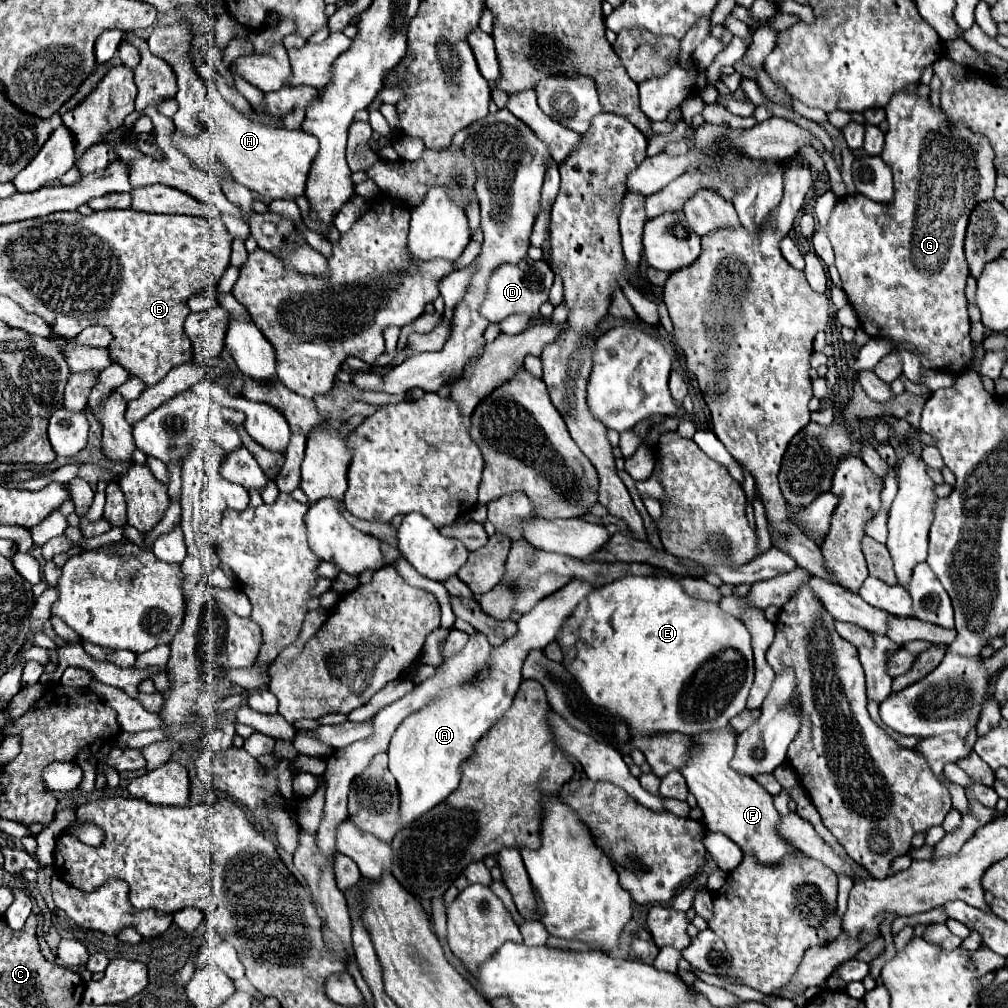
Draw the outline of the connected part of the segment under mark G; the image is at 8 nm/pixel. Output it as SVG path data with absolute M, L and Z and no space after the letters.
M921 83L907 85L903 91L897 91L891 97L891 101L887 103L887 107L885 107L887 121L889 121L889 131L885 135L885 147L883 147L881 157L887 163L891 163L893 177L895 177L895 199L891 203L873 203L871 199L867 199L863 195L845 195L845 197L841 197L837 201L835 209L831 211L831 217L829 217L827 225L825 225L825 231L827 231L827 237L829 237L829 241L833 245L833 251L835 251L835 265L837 265L837 271L841 275L843 289L845 289L853 309L859 315L861 327L871 337L885 337L885 339L895 339L895 341L907 341L907 343L915 345L919 351L925 353L923 359L921 359L923 369L943 369L943 371L959 373L959 371L965 371L969 367L969 361L971 361L969 315L967 315L967 299L965 299L965 293L963 293L965 281L969 277L969 265L965 261L963 241L965 241L965 229L967 229L967 221L969 221L969 215L971 215L973 207L979 201L993 199L993 191L995 191L995 165L993 165L993 159L995 159L995 153L991 151L991 145L987 143L987 139L983 139L983 135L971 131L963 123L957 123L957 127L951 125L947 115L945 115L945 111L941 107L933 107L929 97L921 97L919 95L919 85Z

